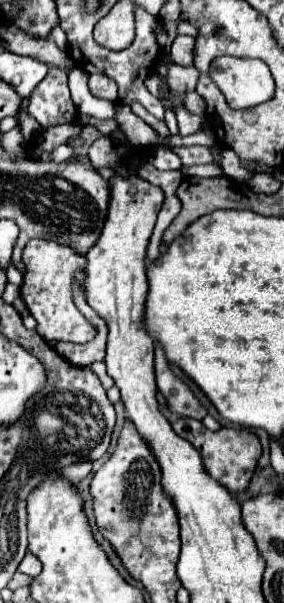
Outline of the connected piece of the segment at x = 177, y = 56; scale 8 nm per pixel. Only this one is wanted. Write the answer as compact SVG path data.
M177 35L173 45L171 45L171 59L173 63L181 65L181 67L191 67L193 65L193 37L185 37L185 35Z

